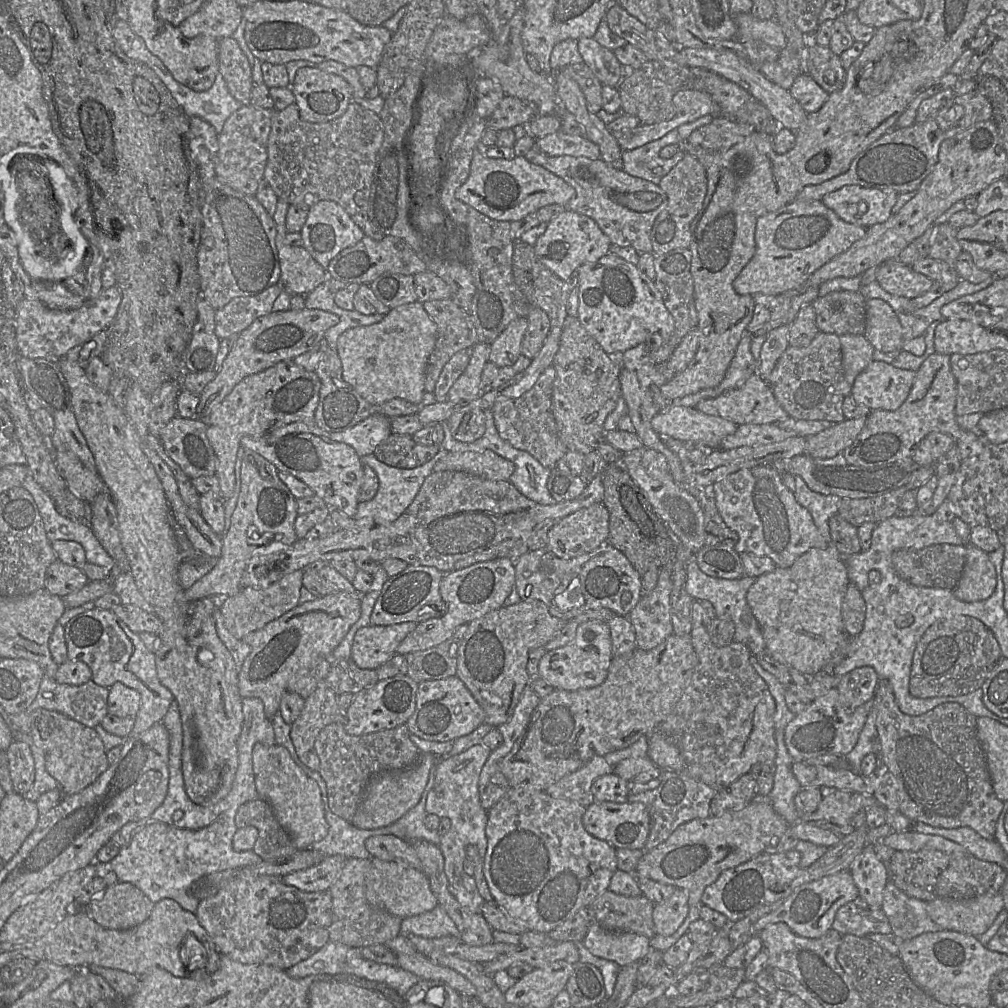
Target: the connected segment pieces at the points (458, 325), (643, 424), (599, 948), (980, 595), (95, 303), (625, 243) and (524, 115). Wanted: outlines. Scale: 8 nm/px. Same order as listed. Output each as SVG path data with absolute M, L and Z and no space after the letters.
M452 299L430 300L422 305L437 325L437 340L425 376L425 391L433 393L441 371L451 357L460 350L473 348L479 341L471 315Z
M625 368L620 373L620 384L621 396L627 404L628 416L634 425L635 433L644 447L654 449L665 456L674 482L685 489L686 474L679 458L652 428L651 420L658 413L658 409L653 402L651 390L641 386L636 371Z
M591 923L583 943L593 955L607 960L615 961L620 967L638 962L651 950L650 939L644 935L633 932L613 932Z
M967 544L967 559L957 586L953 590L956 599L976 602L988 599L997 584L996 570L989 554Z
M116 285L102 289L95 298L86 299L81 307L73 310L50 309L37 300L24 298L15 308L18 353L25 358L58 362L70 349L106 330L116 316L120 301L121 293Z
M548 156L543 166L548 171L559 176L575 189L573 196L567 203L567 209L592 218L601 230L610 238L611 243L621 247L633 247L638 253L652 253L651 231L657 216L666 208L668 198L666 193L648 180L634 177L624 170L619 170L600 159L586 157Z
M506 95L492 115L486 119L487 129L500 131L528 124L537 115L534 104Z

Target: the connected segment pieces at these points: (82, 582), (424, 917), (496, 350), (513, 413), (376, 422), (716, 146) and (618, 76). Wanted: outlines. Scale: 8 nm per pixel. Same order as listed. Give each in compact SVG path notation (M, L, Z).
M57 559L46 570L44 586L49 593L63 598L81 590L88 582L80 568L70 566Z
M436 906L431 911L402 919L400 935L433 939L444 936L460 937L460 932L447 912L441 906Z
M517 318L491 343L489 361L497 367L513 366L521 353L521 345L528 328L528 319Z
M548 367L538 378L534 386L517 399L508 399L495 403L491 409L500 437L514 448L531 454L544 467L556 469L557 462L568 449L561 441L552 412L552 390L556 370Z
M373 413L351 428L330 433L330 439L350 445L362 458L373 454L376 447L390 435L392 435L390 417Z
M719 115L710 124L704 125L687 138L693 144L712 152L725 152L743 141L755 129L746 123Z
M593 37L578 39L578 49L585 64L602 85L617 87L626 75L614 52L600 45Z

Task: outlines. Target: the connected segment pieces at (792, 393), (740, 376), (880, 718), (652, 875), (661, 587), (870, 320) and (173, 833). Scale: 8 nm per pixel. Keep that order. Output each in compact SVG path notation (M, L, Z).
M819 331L808 346L788 346L777 360L766 382L777 402L790 417L800 420L827 420L832 423L839 423L846 419L842 411L842 404L845 397L850 395L852 386L844 376L840 338L834 333Z
M743 334L725 377L718 386L672 400L672 404L693 408L704 399L715 398L723 392L741 387L751 375L758 372L758 364L751 353L752 338L753 334Z
M879 679L874 698L871 702L871 710L875 710L875 722L879 741L879 754L881 755L887 770L894 775L898 782L898 799L900 804L899 811L914 823L922 822L933 827L945 829L969 827L975 830L983 838L987 840L995 840L996 825L1004 803L997 798L991 785L987 759L978 739L977 717L971 714L962 705L955 702L943 703L919 716L910 716L904 714L896 704L892 685L887 679Z
M756 795L755 800L740 810L727 811L720 816L710 815L708 818L694 819L680 825L666 841L650 851L644 851L634 876L687 890L689 907L700 906L705 888L714 883L724 870L735 868L760 855L767 848L776 846L789 827L790 825L773 809L767 798Z
M660 569L655 588L643 595L627 616L635 631L637 648L652 650L673 635L671 592L671 572Z
M867 299L865 337L878 351L906 350L916 356L925 352L924 336L903 341L903 329L893 308L881 299Z
M259 698L242 699L243 727L238 740L238 760L239 765L235 774L232 788L228 795L218 803L211 806L199 806L194 804L185 792L182 775L182 726L181 717L177 703L173 700L162 725L168 730L170 735L169 748L169 784L168 791L163 803L147 818L130 822L121 827L118 831L124 838L124 844L118 855L108 864L102 865L103 871L113 871L120 883L131 883L139 888L154 904L162 899L172 899L176 901L184 910L194 913L197 910L199 900L189 894L190 884L203 875L224 871L233 868L244 868L260 864L263 860L254 853L253 850L236 852L232 847L232 839L238 830L235 824L235 816L239 807L251 800L259 798L255 786L253 772L252 752L256 743L268 746L276 744L274 729L271 719L267 718L264 705Z

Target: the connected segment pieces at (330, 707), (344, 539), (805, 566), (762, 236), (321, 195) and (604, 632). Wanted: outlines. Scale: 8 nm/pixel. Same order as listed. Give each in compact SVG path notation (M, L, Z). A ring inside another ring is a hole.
M324 682L305 699L299 717L291 724L290 737L300 761L313 771L320 768L320 760L315 751L315 740L327 725L347 721L346 713L336 703L337 694Z
M444 471L433 472L429 475L414 501L404 513L390 524L375 526L368 532L351 532L336 530L331 535L320 539L298 539L293 545L282 551L267 555L255 556L249 560L241 581L241 589L251 587L264 590L281 580L284 576L297 571L305 570L312 562L338 560L373 560L381 563L388 558L396 558L413 566L431 566L443 574L454 569L457 561L486 551L510 539L519 539L526 543L530 551L546 549L548 547L548 532L563 518L576 511L600 504L604 497L604 486L601 475L587 484L584 492L577 498L556 503L554 505L540 505L521 494L515 486L508 481L490 481L465 472Z
M830 544L826 549L809 549L788 568L776 567L772 572L757 577L748 589L746 599L771 657L808 677L820 673L848 636L844 631L842 602L849 583L844 557Z
M793 200L757 220L755 255L735 278L733 288L739 295L761 293L774 296L796 289L816 270L863 238L866 230L845 222L821 200Z
M351 101L340 117L322 123L305 122L300 118L295 103L281 111L275 111L271 119L271 130L267 142L265 179L278 199L308 211L322 200L338 203L350 216L367 212L373 171L378 151L383 142L383 123L374 112Z
M604 622L578 625L575 638L564 647L548 651L541 658L538 676L555 690L575 691L601 685L607 678L612 656L610 628Z

